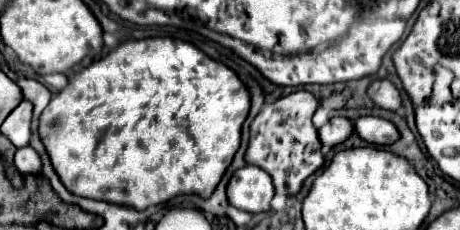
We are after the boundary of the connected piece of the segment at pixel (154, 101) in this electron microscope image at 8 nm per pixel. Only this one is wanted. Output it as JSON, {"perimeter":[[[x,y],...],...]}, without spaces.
{"perimeter":[[[152,37],[152,39],[140,39],[140,41],[132,39],[126,43],[120,43],[100,61],[94,61],[92,65],[88,65],[82,73],[76,73],[70,77],[68,87],[62,89],[58,95],[54,95],[48,107],[44,109],[44,113],[40,115],[40,139],[44,141],[46,151],[52,157],[52,165],[56,165],[56,173],[60,175],[68,191],[80,197],[92,197],[98,201],[108,201],[108,203],[116,203],[116,205],[142,211],[154,205],[162,205],[176,195],[192,193],[202,199],[208,199],[214,187],[220,183],[226,169],[230,167],[236,151],[240,149],[242,123],[246,121],[248,113],[250,113],[250,93],[246,85],[238,79],[238,75],[224,63],[210,59],[206,53],[202,53],[192,43],[182,41],[182,39],[172,39],[172,37]]]}

